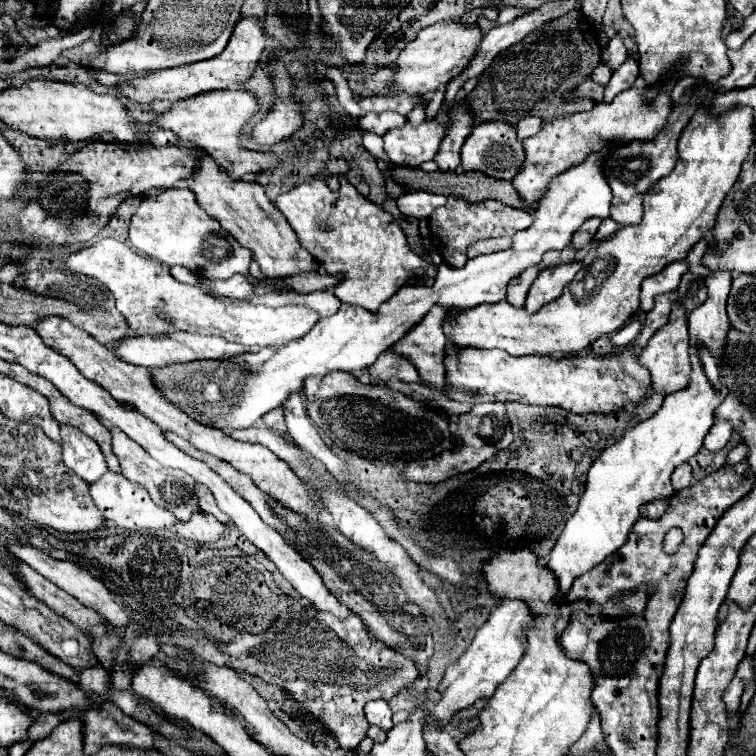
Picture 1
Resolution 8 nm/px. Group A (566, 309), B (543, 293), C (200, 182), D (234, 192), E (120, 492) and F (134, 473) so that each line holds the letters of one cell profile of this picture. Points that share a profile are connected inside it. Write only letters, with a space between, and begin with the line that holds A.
A
B
C D
E
F

